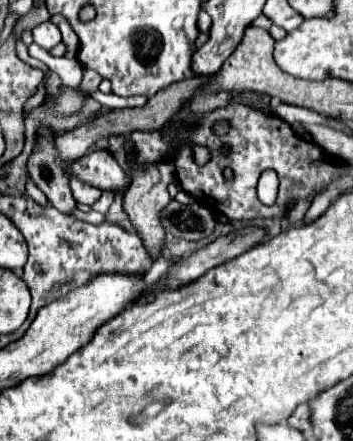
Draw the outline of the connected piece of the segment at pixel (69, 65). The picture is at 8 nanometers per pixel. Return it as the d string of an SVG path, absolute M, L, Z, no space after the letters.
M30 46L28 52L30 52L30 56L42 60L52 72L56 72L60 76L62 84L78 88L78 84L82 80L82 66L74 58L54 58L50 52L42 50L40 46Z

